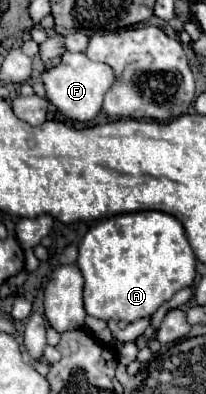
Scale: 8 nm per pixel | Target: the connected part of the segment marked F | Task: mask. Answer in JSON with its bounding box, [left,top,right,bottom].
[41,51,113,123]

